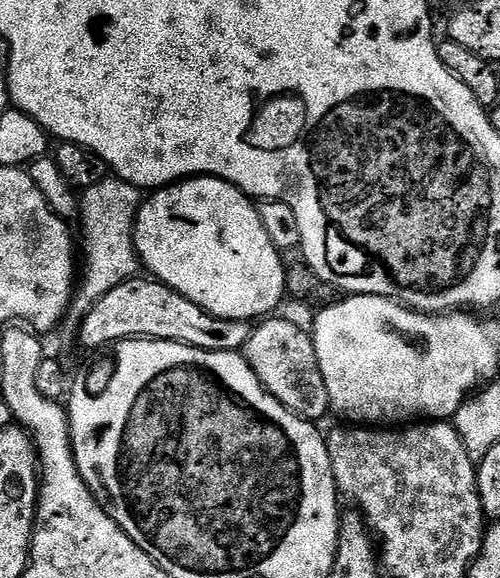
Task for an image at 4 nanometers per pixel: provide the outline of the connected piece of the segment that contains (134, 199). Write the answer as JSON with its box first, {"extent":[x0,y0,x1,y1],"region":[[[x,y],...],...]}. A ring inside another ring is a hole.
{"extent":[81,177,141,292],"region":[[[108,177],[102,179],[97,185],[86,188],[81,195],[81,220],[83,219],[83,239],[81,235],[81,247],[87,250],[87,287],[91,291],[98,292],[100,289],[108,291],[113,289],[118,283],[125,282],[126,279],[132,278],[136,274],[135,267],[137,268],[137,256],[135,253],[135,214],[139,212],[139,204],[141,202],[140,188],[134,187],[126,183],[124,179],[117,179]]]}

